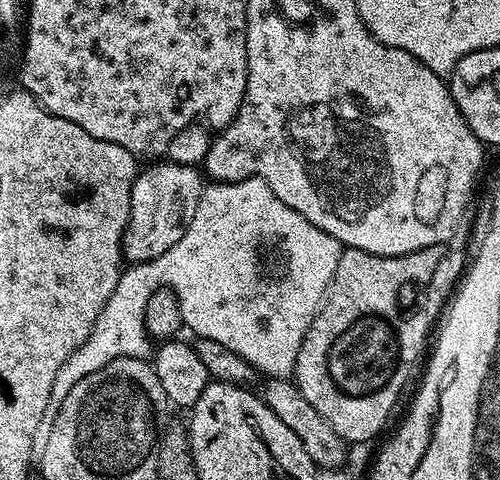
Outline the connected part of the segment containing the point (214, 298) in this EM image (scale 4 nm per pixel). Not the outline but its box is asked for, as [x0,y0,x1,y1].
[34,177,342,450]

